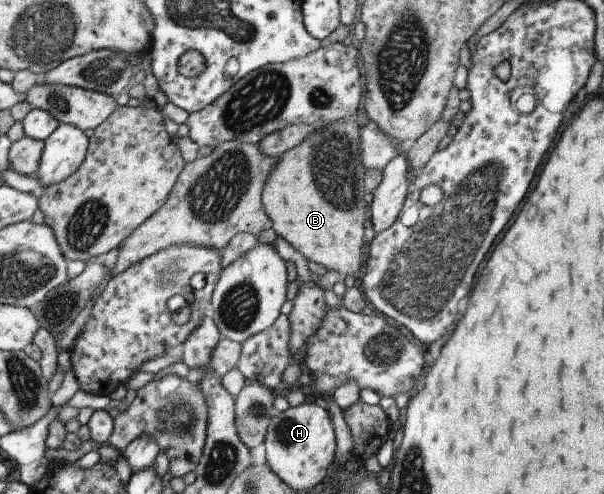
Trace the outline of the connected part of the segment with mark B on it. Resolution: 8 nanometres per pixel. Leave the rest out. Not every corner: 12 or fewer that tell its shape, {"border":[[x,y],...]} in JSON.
{"border":[[353,117],[276,156],[275,234],[361,273],[368,206]]}

